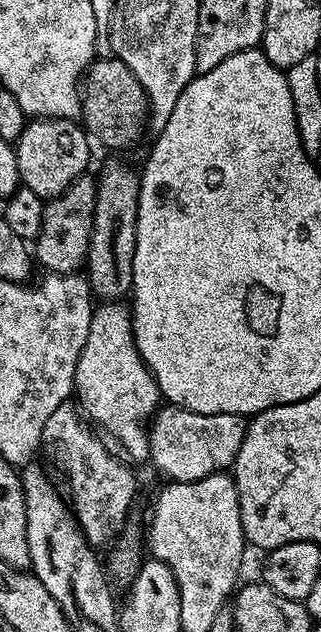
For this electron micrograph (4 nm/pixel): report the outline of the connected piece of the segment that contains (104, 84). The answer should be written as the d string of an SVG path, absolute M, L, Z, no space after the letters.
M97 57L85 70L81 81L80 122L86 132L109 147L123 147L133 143L144 131L147 131L149 102L143 85L116 57Z

